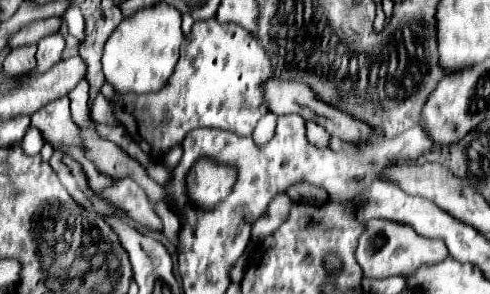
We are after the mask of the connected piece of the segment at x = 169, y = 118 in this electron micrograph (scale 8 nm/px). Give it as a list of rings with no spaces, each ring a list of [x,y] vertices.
[[[207,19],[203,23],[195,21],[191,33],[187,39],[183,39],[181,57],[179,63],[167,81],[167,85],[157,93],[147,95],[135,95],[135,93],[119,93],[109,99],[113,117],[117,123],[121,123],[127,131],[127,135],[141,147],[143,153],[147,153],[151,159],[161,159],[161,155],[167,155],[175,145],[181,145],[185,135],[191,129],[197,127],[213,127],[213,129],[225,129],[235,135],[249,137],[257,125],[257,121],[269,111],[269,105],[265,101],[265,89],[263,85],[273,79],[273,67],[269,57],[265,55],[261,43],[249,35],[243,27],[235,23],[219,23],[217,19]]]

